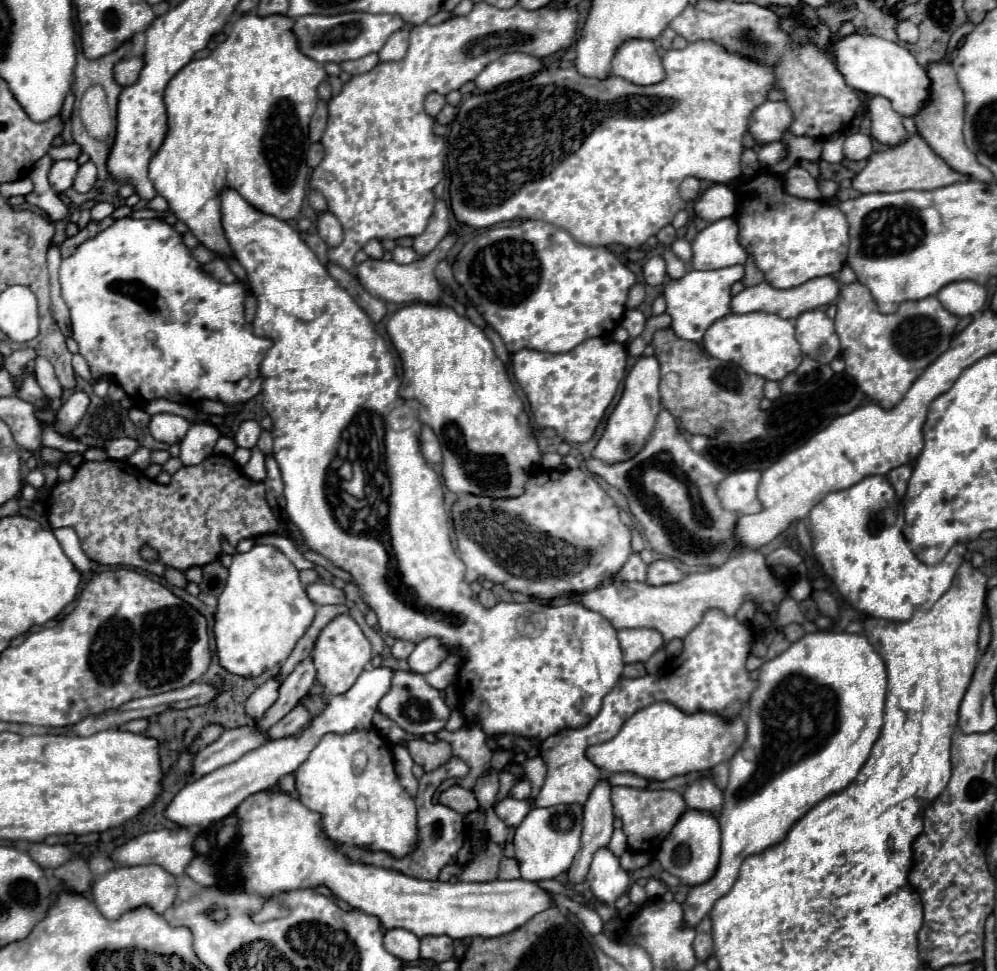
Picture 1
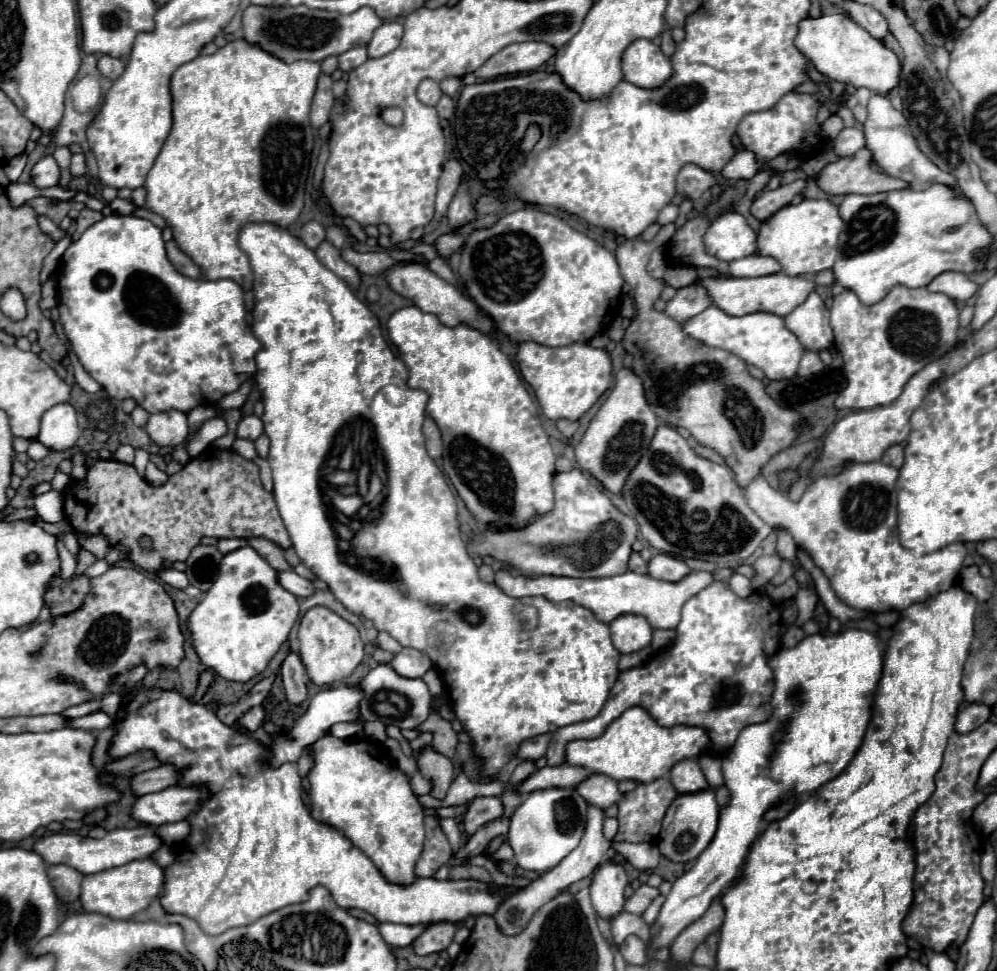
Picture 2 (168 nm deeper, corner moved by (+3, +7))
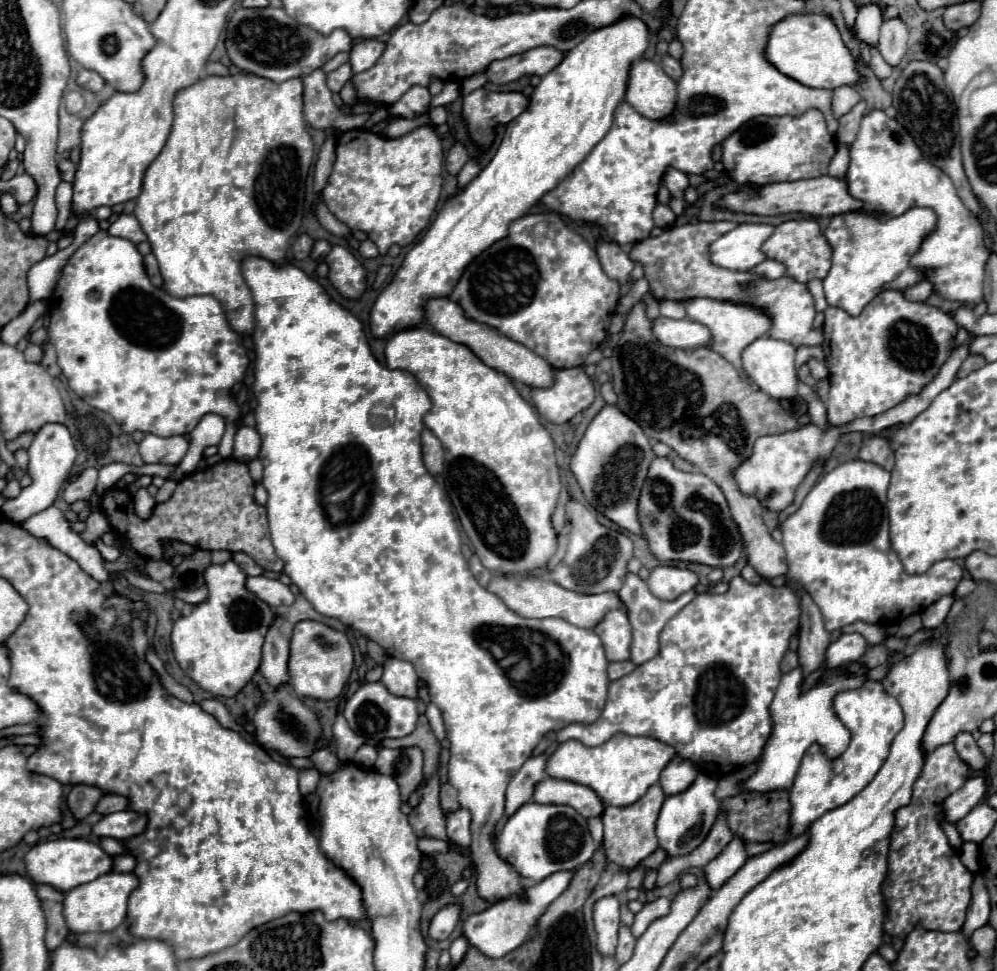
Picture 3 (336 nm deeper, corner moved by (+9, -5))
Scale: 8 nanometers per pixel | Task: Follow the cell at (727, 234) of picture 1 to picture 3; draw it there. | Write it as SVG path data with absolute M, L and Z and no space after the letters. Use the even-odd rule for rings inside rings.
M739 224L737 228L723 234L719 240L715 240L711 244L711 262L721 266L721 268L729 268L729 270L751 270L751 268L755 268L757 264L761 264L767 258L763 254L761 246L773 234L773 230L775 228L769 224Z

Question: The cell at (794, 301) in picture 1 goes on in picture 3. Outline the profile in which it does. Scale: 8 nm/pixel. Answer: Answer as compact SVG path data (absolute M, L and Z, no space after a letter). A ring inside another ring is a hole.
M695 298L685 302L687 306L687 318L693 322L699 322L703 326L709 328L713 342L709 344L711 350L719 352L723 358L731 360L731 364L735 364L735 368L741 368L741 354L743 350L757 340L759 336L765 336L771 328L771 320L755 310L755 308L747 308L747 306L737 306L737 304L723 304L719 300L707 300L707 298Z

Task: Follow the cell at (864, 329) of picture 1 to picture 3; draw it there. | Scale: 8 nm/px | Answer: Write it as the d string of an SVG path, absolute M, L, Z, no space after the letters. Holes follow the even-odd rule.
M897 290L879 292L855 318L847 316L847 312L843 312L841 308L827 308L823 324L823 352L831 384L827 400L829 424L839 426L855 418L877 416L901 404L907 396L919 394L923 386L927 386L939 374L939 368L947 362L951 350L955 348L955 334L957 324L949 314L923 302L911 302Z

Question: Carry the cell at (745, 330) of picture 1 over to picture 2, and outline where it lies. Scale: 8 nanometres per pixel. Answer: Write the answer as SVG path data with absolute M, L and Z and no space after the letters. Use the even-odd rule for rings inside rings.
M709 306L705 312L693 316L693 320L689 320L689 324L683 326L683 330L691 338L695 338L707 346L733 352L735 356L743 358L747 364L761 368L769 380L793 378L797 372L797 366L799 366L799 360L805 352L805 348L801 346L797 336L793 336L793 332L789 332L785 328L785 320L771 312L729 316L721 308Z

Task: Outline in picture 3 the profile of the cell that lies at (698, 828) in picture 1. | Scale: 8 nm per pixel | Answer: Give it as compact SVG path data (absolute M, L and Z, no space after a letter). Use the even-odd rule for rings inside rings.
M697 774L693 784L685 792L665 798L657 818L657 838L659 846L665 848L669 856L683 856L705 840L719 812L719 800L715 798L715 788L717 788L715 778L711 778L709 774Z

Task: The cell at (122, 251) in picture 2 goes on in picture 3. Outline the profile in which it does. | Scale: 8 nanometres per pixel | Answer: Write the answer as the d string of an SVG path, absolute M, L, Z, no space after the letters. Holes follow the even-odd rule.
M99 230L93 238L89 238L67 262L67 266L63 268L63 276L55 286L55 292L49 300L49 310L51 310L51 322L49 322L49 342L55 346L57 350L57 364L61 366L62 374L67 378L67 384L73 392L77 392L79 398L83 398L89 406L99 408L107 414L113 416L113 420L121 426L123 432L131 434L135 430L141 430L145 434L157 434L157 436L175 436L175 434L189 434L197 422L205 416L205 414L219 414L225 418L227 428L223 434L223 444L219 444L219 454L223 458L229 458L233 452L233 436L239 430L239 420L241 420L241 408L233 402L231 398L231 388L243 380L245 370L249 366L249 356L245 350L243 356L243 342L241 336L231 330L225 312L221 308L221 304L213 298L213 296L187 296L187 298L175 298L171 294L167 294L161 288L155 288L145 272L143 266L143 256L137 252L135 244L125 240L125 238L115 238L109 236L107 232Z

